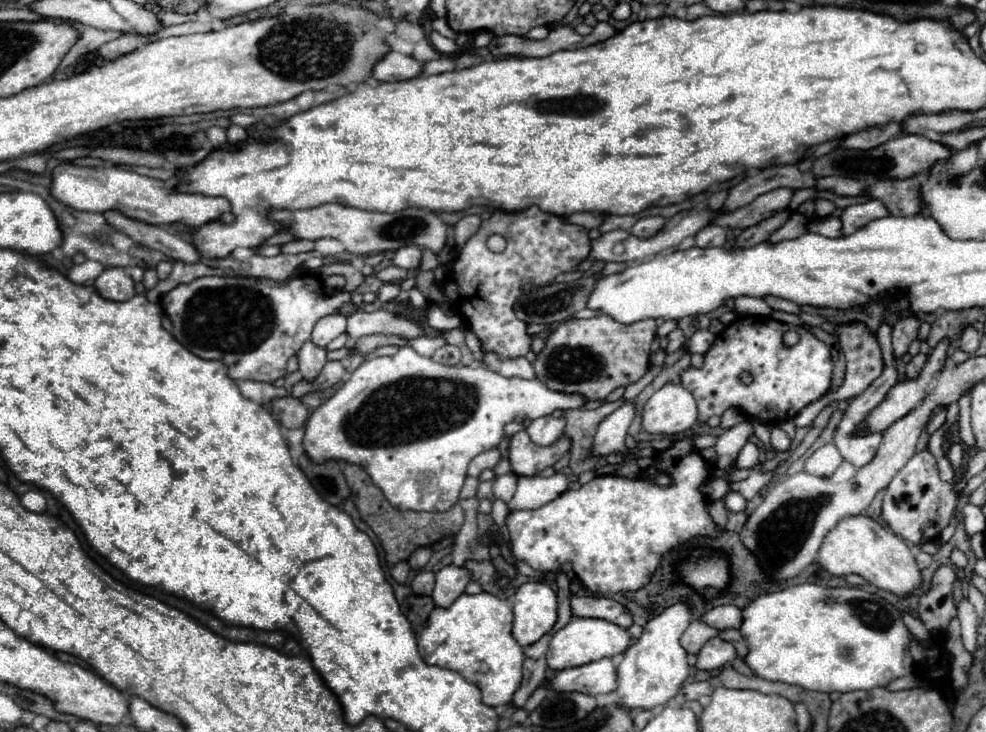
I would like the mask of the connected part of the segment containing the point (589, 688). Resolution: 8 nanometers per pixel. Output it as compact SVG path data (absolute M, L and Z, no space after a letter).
M609 658L585 666L555 672L545 686L551 692L585 692L589 696L607 694L617 688L617 672Z

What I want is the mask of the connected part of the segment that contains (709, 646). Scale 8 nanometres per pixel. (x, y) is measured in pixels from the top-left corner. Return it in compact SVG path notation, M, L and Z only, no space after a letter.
M711 638L697 654L695 666L699 670L717 670L717 668L723 668L725 664L731 664L735 658L737 658L735 648L729 642L721 638Z

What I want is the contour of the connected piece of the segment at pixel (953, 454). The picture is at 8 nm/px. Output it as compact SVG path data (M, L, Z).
M951 444L949 450L947 450L947 458L953 464L953 468L959 468L961 462L963 462L963 448L961 448L961 444Z

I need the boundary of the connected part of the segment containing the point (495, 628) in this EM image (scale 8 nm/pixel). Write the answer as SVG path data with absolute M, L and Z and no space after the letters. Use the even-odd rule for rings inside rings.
M481 592L475 596L461 594L451 608L435 608L423 632L417 638L421 658L431 666L459 672L465 680L479 686L483 704L509 704L521 684L523 650L511 634L513 610L509 600Z

